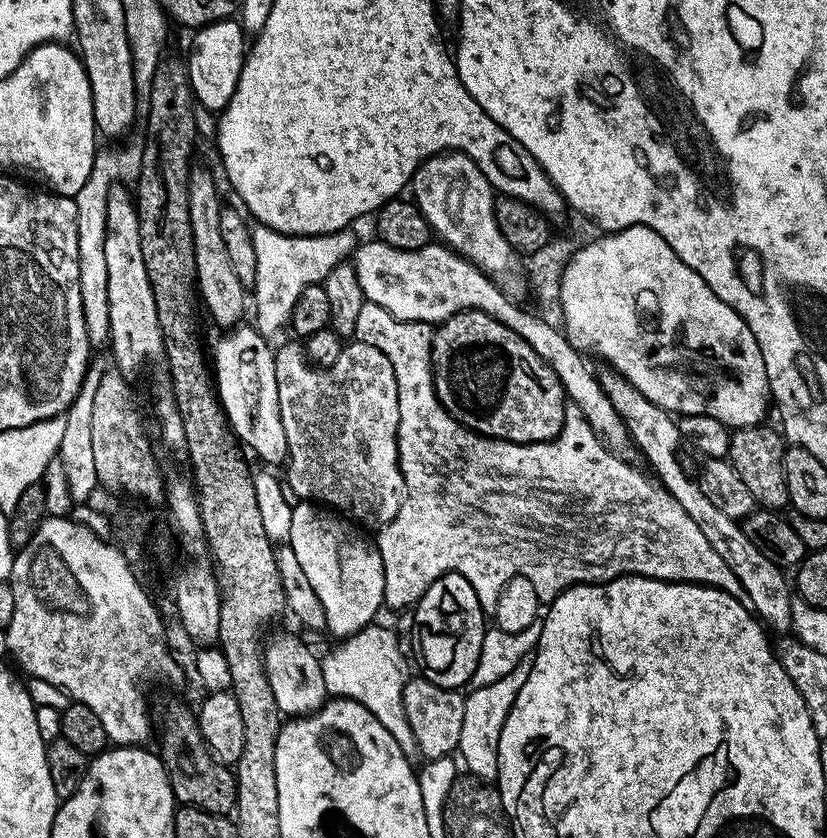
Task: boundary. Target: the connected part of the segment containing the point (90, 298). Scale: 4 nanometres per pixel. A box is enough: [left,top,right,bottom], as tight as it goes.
[74,140,145,346]

